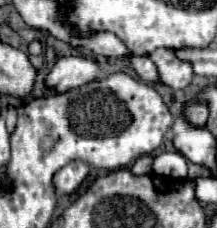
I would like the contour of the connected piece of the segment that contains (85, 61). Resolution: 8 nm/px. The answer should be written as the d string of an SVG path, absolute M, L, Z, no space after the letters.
M64 56L52 66L46 76L46 84L56 92L70 92L92 80L98 80L100 68L94 60L84 56Z

